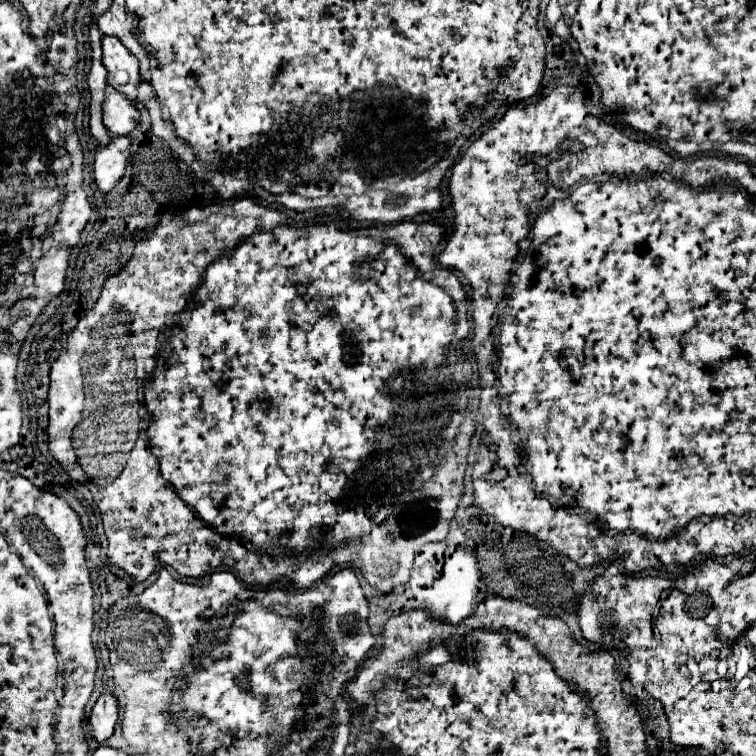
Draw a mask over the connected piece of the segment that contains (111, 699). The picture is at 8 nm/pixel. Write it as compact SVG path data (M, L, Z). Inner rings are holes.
M102 693L98 701L92 707L90 715L90 727L94 731L96 743L106 743L106 739L112 735L114 725L118 719L118 701L112 693Z

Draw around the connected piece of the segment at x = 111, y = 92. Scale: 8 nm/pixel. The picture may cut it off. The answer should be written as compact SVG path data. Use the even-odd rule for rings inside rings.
M108 89L104 101L104 125L112 135L130 135L140 121L140 111L116 89Z

